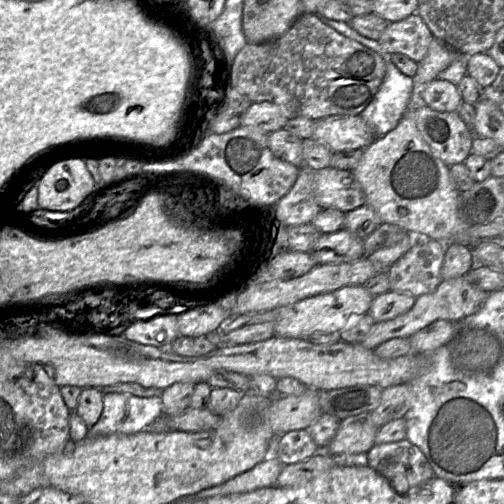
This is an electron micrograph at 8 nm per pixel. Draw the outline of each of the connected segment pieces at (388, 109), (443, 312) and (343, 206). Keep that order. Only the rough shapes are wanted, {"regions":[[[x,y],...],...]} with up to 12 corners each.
{"regions":[[[314,13],[324,24],[382,56],[386,74],[377,94],[359,114],[376,138],[403,118],[413,79],[393,63],[377,40],[349,23]],[[466,276],[416,298],[413,307],[374,324],[360,342],[375,350],[438,320],[477,312],[489,293]],[[352,171],[315,172],[315,200],[322,209],[347,213],[364,205]]]}

